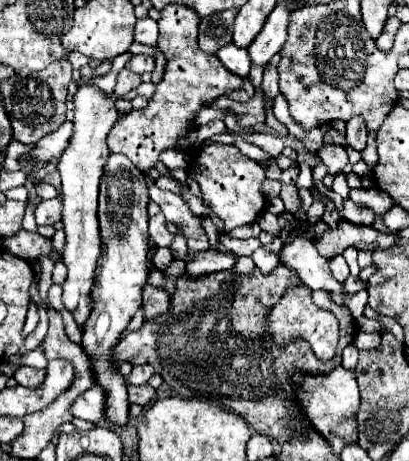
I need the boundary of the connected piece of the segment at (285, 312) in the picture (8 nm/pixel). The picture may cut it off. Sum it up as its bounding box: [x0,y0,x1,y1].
[268,286,338,360]

